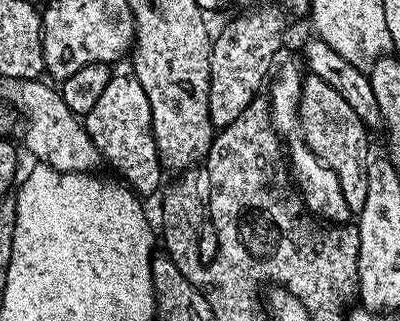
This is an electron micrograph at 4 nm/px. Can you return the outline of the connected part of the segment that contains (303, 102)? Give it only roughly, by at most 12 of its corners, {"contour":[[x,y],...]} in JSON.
{"contour":[[326,81],[299,83],[301,138],[339,177],[367,201],[370,128]]}

